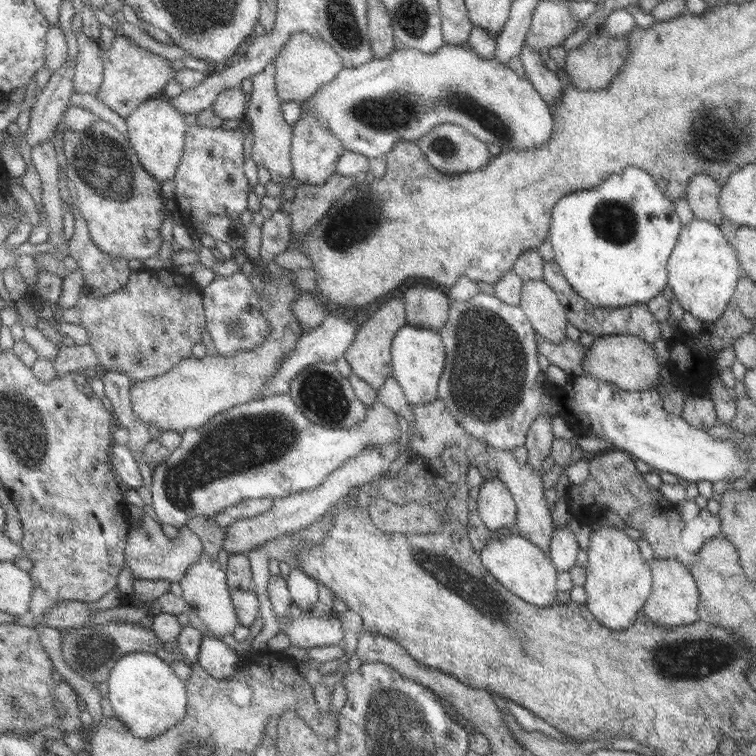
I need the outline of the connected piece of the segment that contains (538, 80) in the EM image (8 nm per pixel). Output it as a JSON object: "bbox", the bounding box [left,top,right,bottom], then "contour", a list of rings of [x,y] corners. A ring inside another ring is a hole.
{"bbox":[518,42,563,106],"contour":[[[525,42],[518,54],[519,60],[525,70],[525,76],[531,83],[531,86],[537,91],[537,94],[545,101],[547,106],[555,105],[559,101],[559,95],[563,94],[562,82],[557,74],[549,71],[539,53],[531,51]]]}

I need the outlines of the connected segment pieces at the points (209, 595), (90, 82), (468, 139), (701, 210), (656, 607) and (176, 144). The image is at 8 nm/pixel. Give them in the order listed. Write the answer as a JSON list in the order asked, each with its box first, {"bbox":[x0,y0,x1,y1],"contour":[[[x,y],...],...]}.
[{"bbox":[179,553,242,636],"contour":[[[207,553],[201,555],[201,559],[193,565],[189,565],[189,571],[179,582],[182,588],[182,597],[196,611],[198,618],[204,623],[207,630],[213,636],[225,636],[232,634],[233,630],[242,624],[238,611],[234,608],[231,599],[228,574],[221,570],[221,564],[216,559],[209,557]]]},{"bbox":[74,29,105,96],"contour":[[[79,29],[74,52],[77,58],[74,78],[77,94],[99,96],[99,90],[104,81],[105,64],[97,43],[96,39],[89,38]]]},{"bbox":[415,125,491,176],"contour":[[[454,125],[435,126],[415,144],[436,172],[447,176],[477,170],[491,156],[485,142]]]},{"bbox":[684,174,721,223],"contour":[[[695,174],[687,180],[684,198],[691,209],[692,218],[715,223],[721,222],[718,194],[720,186],[706,174]]]},{"bbox":[642,559,699,627],"contour":[[[654,559],[646,561],[650,568],[650,594],[642,605],[644,615],[658,627],[678,627],[690,625],[698,620],[697,606],[699,594],[686,566],[675,559]]]},{"bbox":[126,94,189,182],"contour":[[[159,94],[150,97],[126,119],[128,139],[134,147],[143,168],[154,175],[159,182],[174,180],[186,149],[189,126],[185,122],[185,114],[180,111],[171,97]]]}]

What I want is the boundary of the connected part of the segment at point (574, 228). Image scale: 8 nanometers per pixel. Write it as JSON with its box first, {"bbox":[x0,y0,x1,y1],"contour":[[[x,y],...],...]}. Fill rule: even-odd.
{"bbox":[548,166,682,309],"contour":[[[627,166],[621,173],[603,178],[593,189],[576,190],[555,202],[548,223],[552,261],[573,291],[595,307],[615,309],[646,303],[666,286],[668,256],[675,246],[682,225],[673,210],[671,201],[663,195],[647,171]]]}

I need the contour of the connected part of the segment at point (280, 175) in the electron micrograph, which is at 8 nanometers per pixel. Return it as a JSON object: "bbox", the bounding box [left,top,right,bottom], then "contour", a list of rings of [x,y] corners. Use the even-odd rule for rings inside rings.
{"bbox":[244,62,295,187],"contour":[[[275,62],[267,65],[267,68],[252,77],[254,90],[249,95],[249,105],[246,110],[244,122],[251,125],[254,139],[252,146],[252,160],[257,166],[263,166],[271,171],[272,182],[284,187],[283,183],[288,176],[295,176],[292,162],[292,138],[294,137],[294,126],[287,124],[281,114],[283,100],[279,98],[275,82],[277,67]]]}

